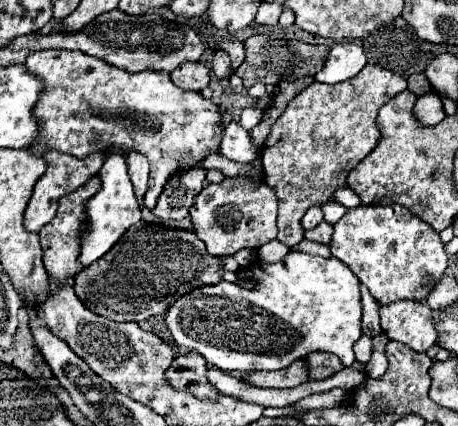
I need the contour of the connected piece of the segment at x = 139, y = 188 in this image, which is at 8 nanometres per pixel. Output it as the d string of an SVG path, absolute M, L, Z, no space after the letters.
M131 152L131 154L127 154L127 164L129 164L129 176L133 182L135 196L137 196L139 204L143 204L143 196L147 192L147 178L149 178L147 158L139 152Z

